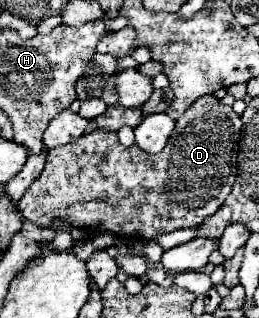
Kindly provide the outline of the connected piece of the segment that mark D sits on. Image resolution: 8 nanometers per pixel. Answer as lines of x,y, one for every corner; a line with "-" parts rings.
201,96
193,102
185,114
175,122
175,128
167,140
167,146
159,154
147,154
137,144
125,148
117,140
117,132
95,130
81,136
77,142
53,148
47,156
45,170
27,188
17,202
23,216
39,228
59,228
61,222
75,228
91,228
93,232
113,232
117,236
129,236
135,240
155,240
161,234
199,226
205,218
213,216
237,178
237,150
239,150
241,118
231,106
225,106
215,96

